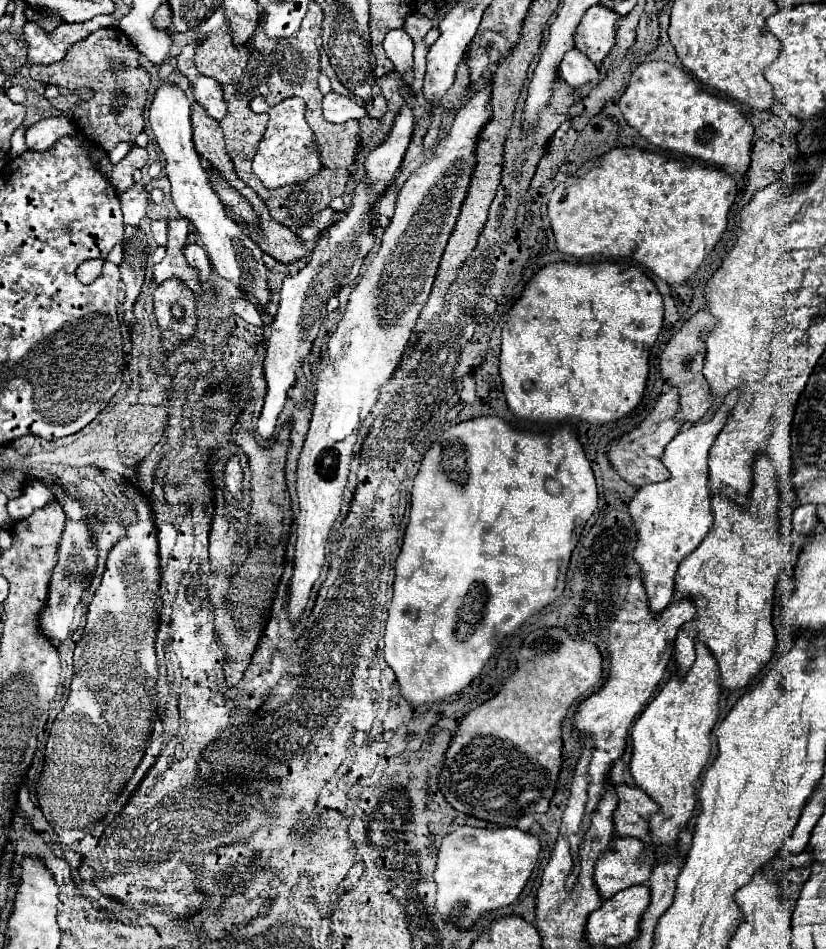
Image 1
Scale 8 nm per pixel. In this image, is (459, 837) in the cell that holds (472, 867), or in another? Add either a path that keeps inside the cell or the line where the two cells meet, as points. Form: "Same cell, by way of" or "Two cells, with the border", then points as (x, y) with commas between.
Same cell, by way of (472, 851)

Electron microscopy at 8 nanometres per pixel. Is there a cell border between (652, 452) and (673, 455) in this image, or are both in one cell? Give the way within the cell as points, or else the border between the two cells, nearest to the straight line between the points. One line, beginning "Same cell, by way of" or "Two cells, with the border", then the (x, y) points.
Two cells, with the border (637, 489), (646, 486), (646, 484), (663, 482), (670, 478), (670, 471), (664, 466), (662, 456), (666, 446), (686, 425)

